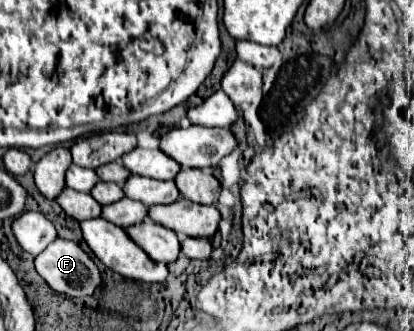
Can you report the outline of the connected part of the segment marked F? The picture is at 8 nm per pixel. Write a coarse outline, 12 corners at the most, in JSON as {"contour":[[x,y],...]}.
{"contour":[[54,240],[36,272],[54,292],[88,298],[100,268],[76,242]]}

